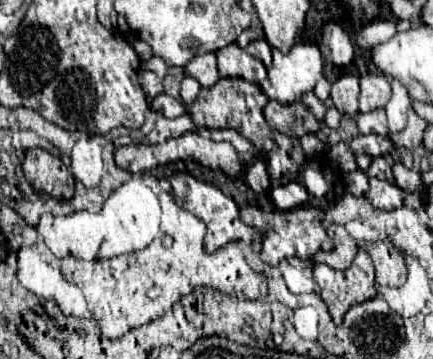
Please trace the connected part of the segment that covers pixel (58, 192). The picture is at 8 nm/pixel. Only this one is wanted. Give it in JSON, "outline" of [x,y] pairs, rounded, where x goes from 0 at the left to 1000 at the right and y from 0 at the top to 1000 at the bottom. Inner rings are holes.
{"outline":[[[69,412],[60,423],[51,468],[55,468],[60,501],[88,535],[111,535],[115,546],[125,546],[134,557],[162,557],[171,546],[171,490],[166,490],[166,479],[148,462],[148,451],[134,435],[120,435],[111,418],[102,418],[102,412]]]}

